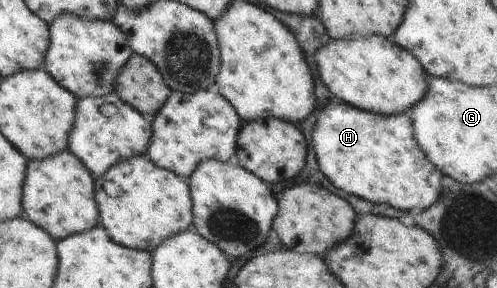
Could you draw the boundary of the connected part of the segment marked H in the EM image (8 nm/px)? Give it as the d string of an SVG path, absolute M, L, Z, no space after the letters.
M330 101L314 115L316 123L312 137L316 159L322 173L332 183L332 190L407 212L424 211L438 201L444 175L427 160L413 137L412 120L408 113L383 116L346 102Z

